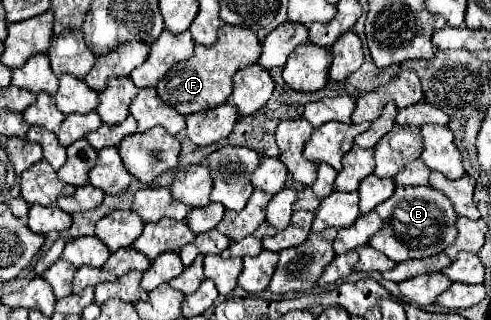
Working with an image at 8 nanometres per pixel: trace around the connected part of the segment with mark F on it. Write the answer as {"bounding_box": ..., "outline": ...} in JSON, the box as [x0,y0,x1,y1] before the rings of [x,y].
{"bounding_box":[157,24,261,116],"outline":[[[225,24],[219,28],[219,38],[215,44],[211,44],[211,46],[195,44],[195,54],[189,60],[175,64],[163,76],[163,80],[157,84],[159,98],[165,104],[173,106],[183,116],[225,104],[231,96],[233,74],[243,66],[255,64],[259,54],[261,54],[261,42],[253,30]]]}

